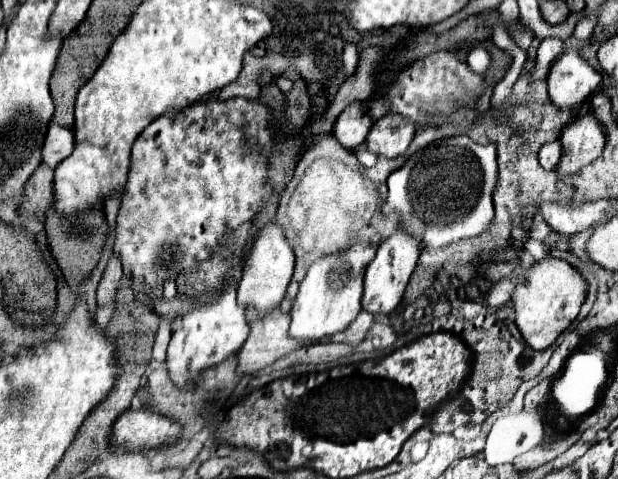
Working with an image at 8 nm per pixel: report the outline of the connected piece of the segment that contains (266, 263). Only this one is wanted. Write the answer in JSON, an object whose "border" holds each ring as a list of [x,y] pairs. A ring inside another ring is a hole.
{"border":[[[276,223],[264,227],[252,247],[250,257],[246,259],[244,273],[238,283],[238,303],[242,307],[254,307],[258,315],[274,311],[276,307],[280,307],[280,301],[284,299],[292,271],[294,271],[294,251],[286,241],[284,231]]]}

